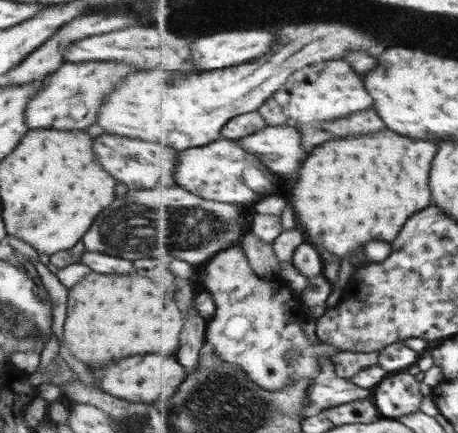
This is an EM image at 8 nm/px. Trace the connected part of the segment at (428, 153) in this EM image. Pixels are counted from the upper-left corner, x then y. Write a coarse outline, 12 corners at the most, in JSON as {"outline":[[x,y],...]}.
{"outline":[[334,139],[291,205],[340,259],[432,201],[436,143]]}

